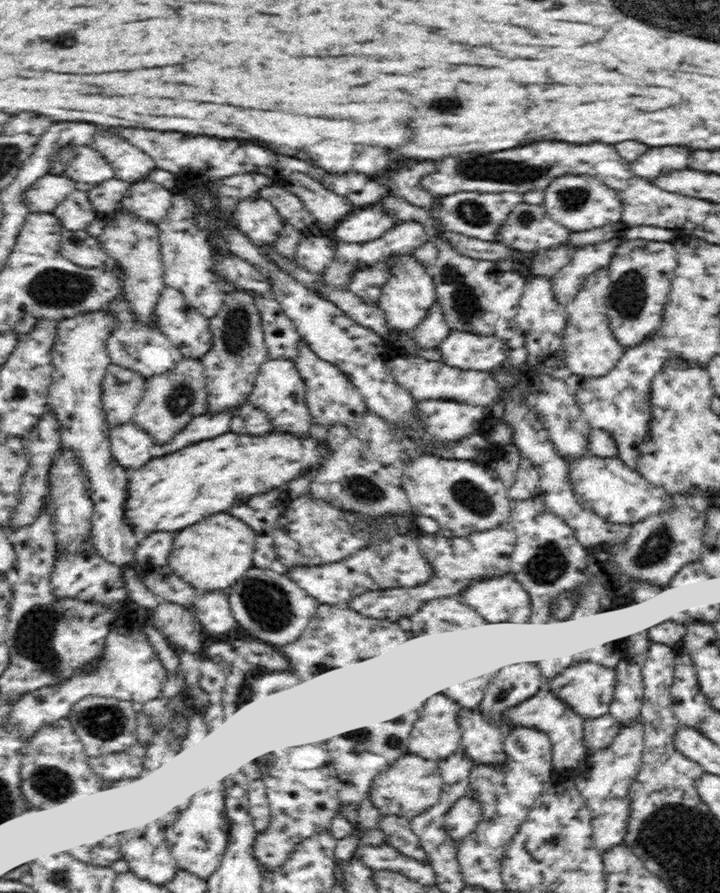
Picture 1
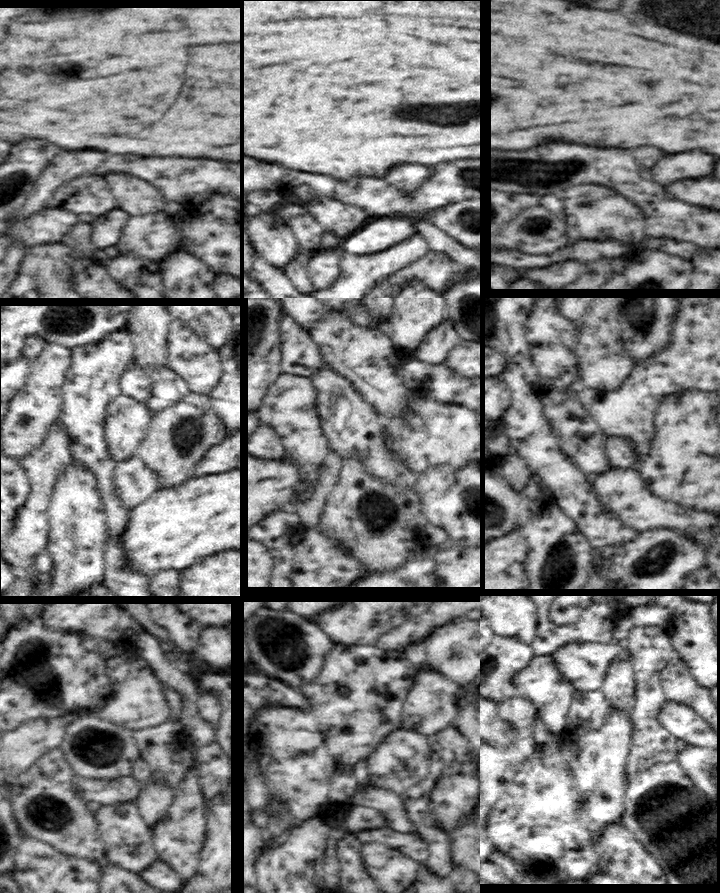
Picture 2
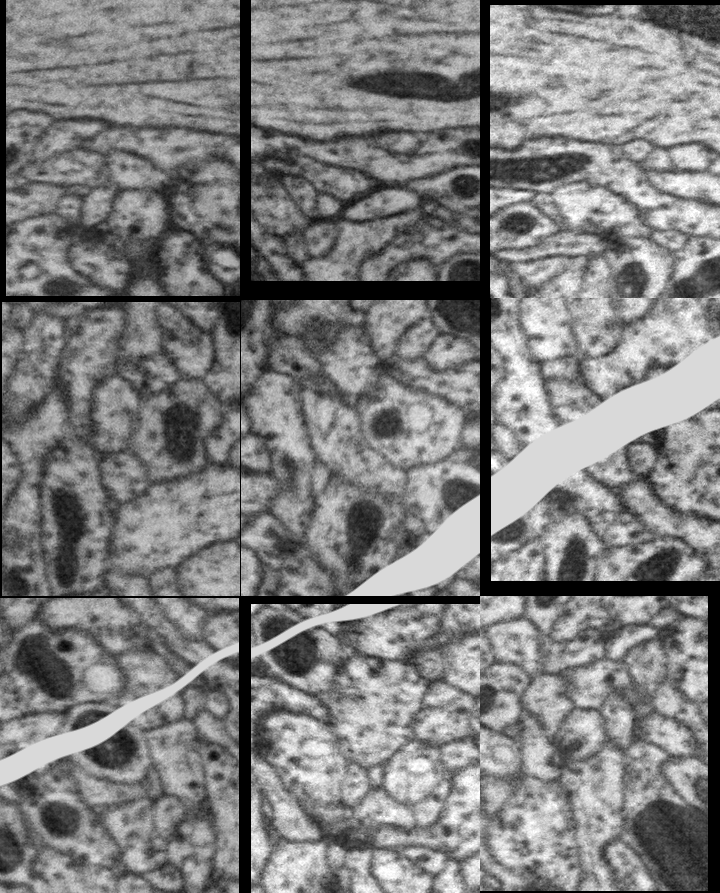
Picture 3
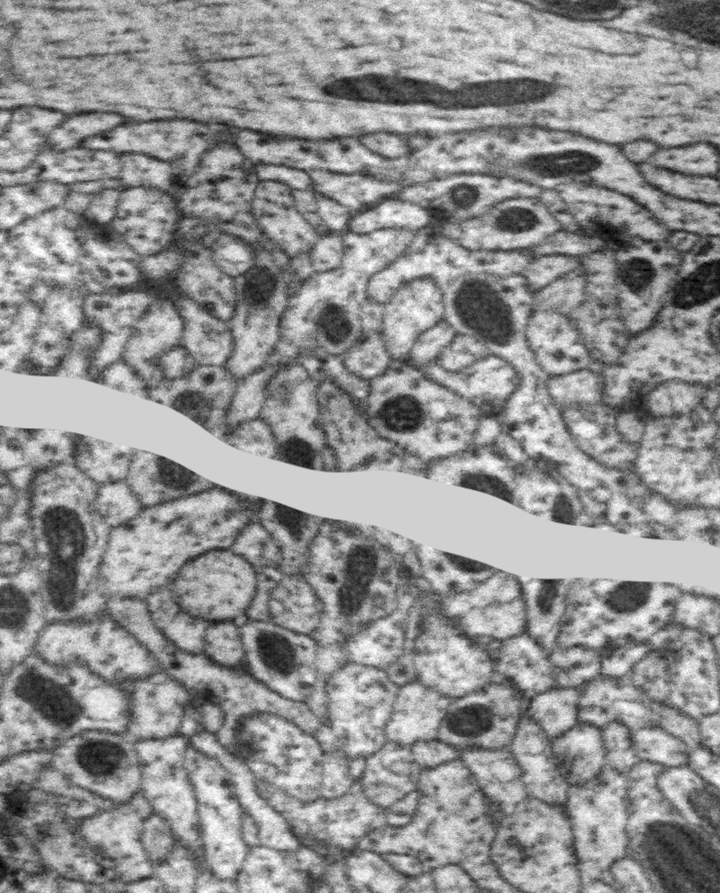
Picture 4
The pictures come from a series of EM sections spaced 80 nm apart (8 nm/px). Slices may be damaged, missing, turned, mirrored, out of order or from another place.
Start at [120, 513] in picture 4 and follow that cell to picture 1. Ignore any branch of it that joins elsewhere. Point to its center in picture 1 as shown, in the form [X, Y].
[130, 446]

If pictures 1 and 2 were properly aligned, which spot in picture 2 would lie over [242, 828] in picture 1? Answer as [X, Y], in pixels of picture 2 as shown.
[226, 819]

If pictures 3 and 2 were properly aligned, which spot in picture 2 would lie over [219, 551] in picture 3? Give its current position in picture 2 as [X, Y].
[219, 558]

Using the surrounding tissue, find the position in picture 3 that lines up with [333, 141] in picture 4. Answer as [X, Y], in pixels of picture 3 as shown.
[331, 132]

